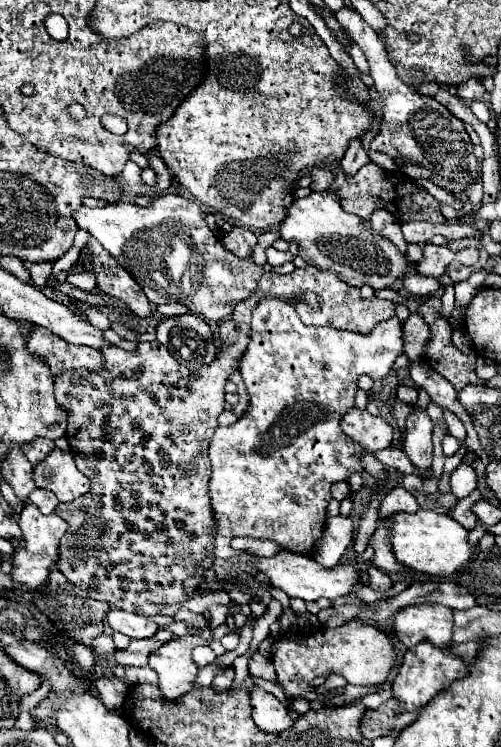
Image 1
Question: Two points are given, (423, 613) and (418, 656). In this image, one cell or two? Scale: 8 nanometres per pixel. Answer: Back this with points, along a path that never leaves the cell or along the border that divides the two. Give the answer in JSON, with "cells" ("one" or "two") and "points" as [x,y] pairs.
{"cells":"two","points":[[407,649],[413,648],[416,644],[420,644],[423,641],[428,641],[437,647],[451,645]]}

